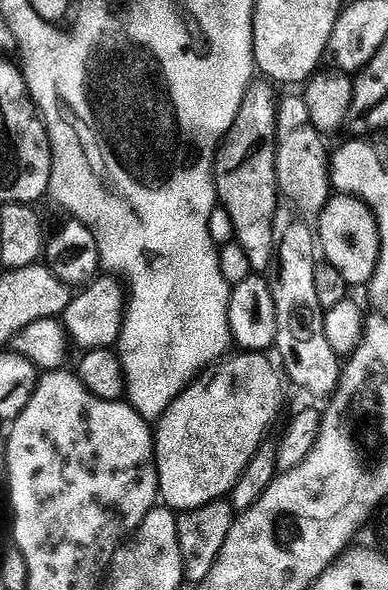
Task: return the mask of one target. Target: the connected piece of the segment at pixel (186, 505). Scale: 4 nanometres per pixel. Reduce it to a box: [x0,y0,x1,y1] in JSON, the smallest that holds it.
[153,352,284,510]

